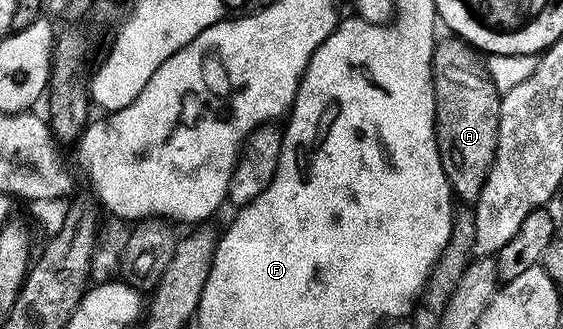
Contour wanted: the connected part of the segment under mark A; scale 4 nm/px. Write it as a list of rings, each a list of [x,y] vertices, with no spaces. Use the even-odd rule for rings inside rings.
[[[455,35],[435,42],[432,50],[432,86],[436,100],[436,146],[448,185],[457,198],[475,199],[488,177],[488,168],[496,158],[497,113],[501,94],[488,80],[488,74],[476,62],[477,54],[467,41]]]

